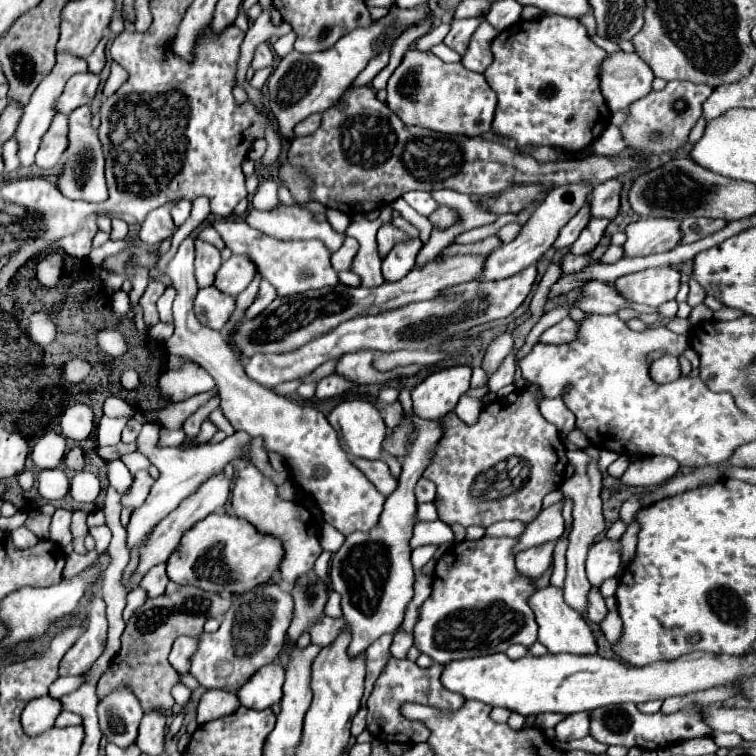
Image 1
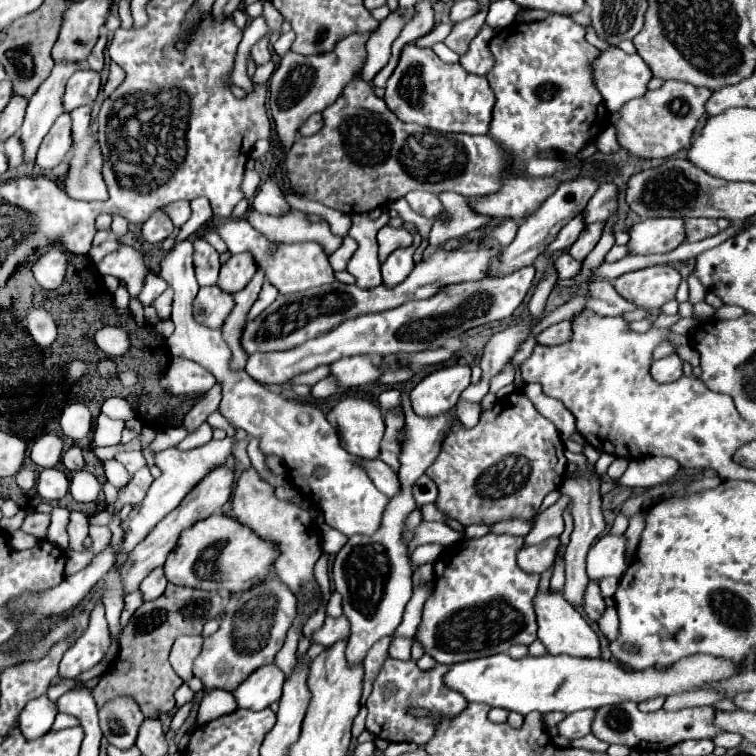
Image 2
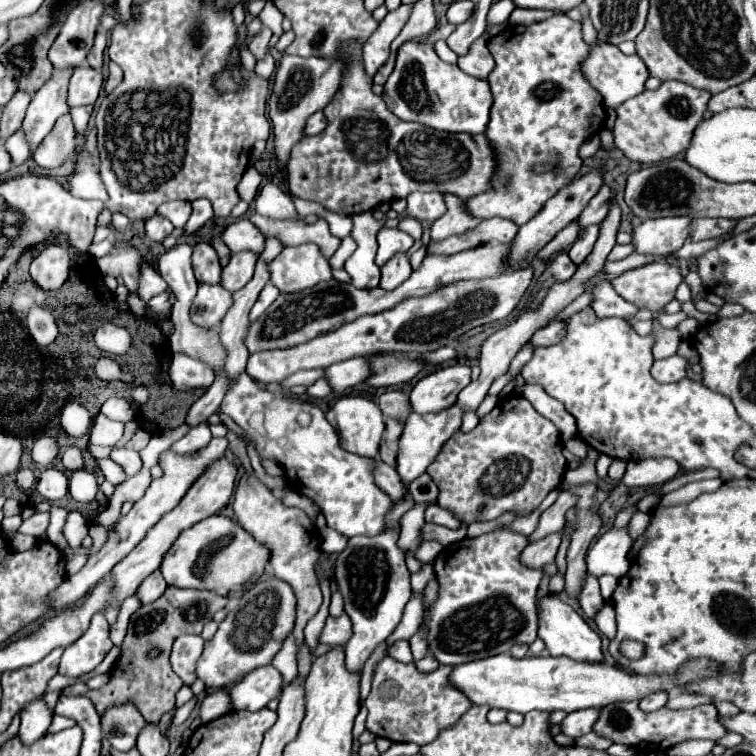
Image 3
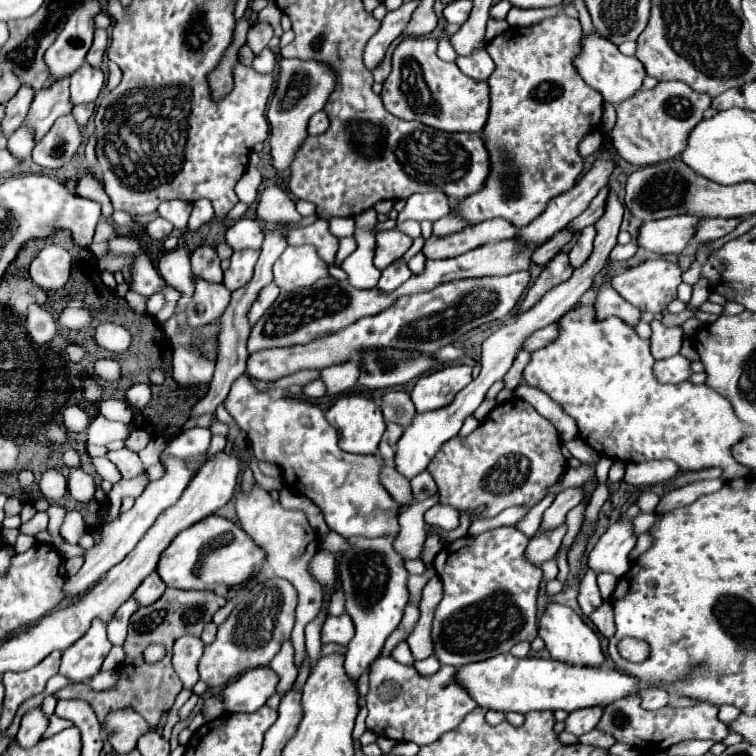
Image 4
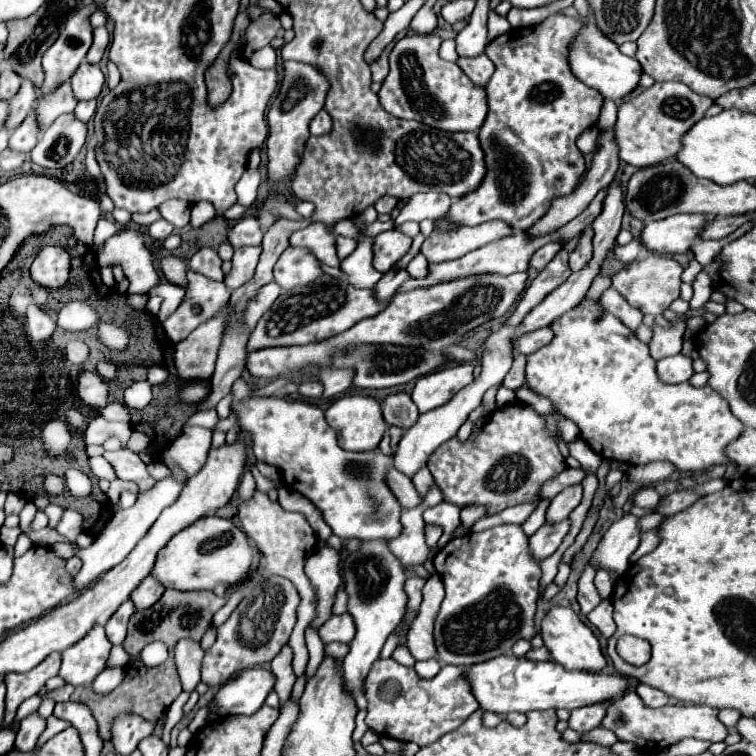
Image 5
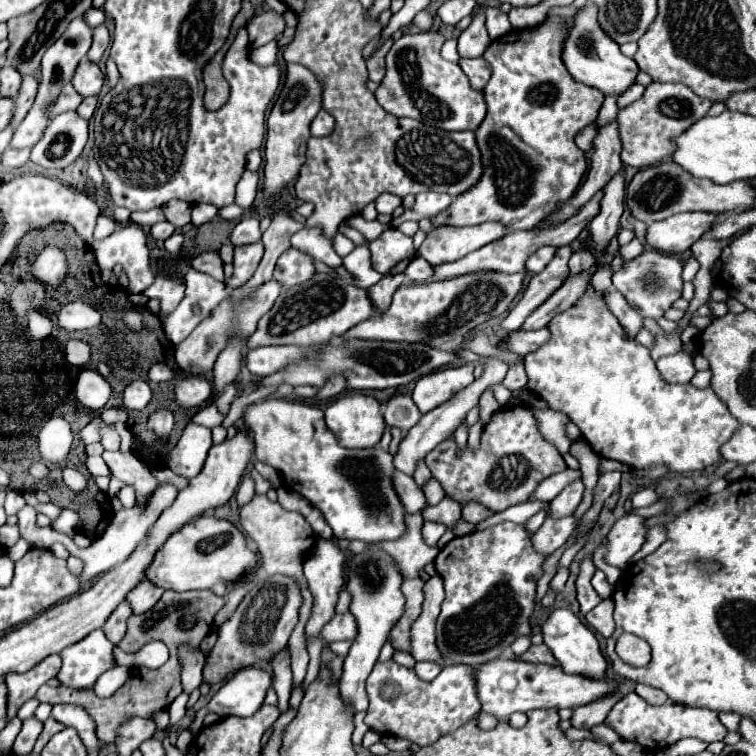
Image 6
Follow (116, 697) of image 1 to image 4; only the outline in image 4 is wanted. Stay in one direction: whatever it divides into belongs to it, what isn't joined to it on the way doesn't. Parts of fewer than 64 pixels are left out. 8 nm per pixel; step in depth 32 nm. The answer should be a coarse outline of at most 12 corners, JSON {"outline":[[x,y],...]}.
{"outline":[[112,712],[106,734],[118,754],[132,752],[152,726],[136,712]]}

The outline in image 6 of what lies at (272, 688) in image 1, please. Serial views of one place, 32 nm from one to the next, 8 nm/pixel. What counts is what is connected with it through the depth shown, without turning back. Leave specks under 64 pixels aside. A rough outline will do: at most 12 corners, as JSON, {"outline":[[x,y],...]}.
{"outline":[[248,666],[224,680],[189,729],[208,712],[252,716],[272,684],[268,670]]}

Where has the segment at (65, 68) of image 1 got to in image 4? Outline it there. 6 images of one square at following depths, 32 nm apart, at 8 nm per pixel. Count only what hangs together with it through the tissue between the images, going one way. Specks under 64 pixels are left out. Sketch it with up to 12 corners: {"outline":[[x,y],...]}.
{"outline":[[68,80],[36,92],[28,112],[36,140],[70,114]]}

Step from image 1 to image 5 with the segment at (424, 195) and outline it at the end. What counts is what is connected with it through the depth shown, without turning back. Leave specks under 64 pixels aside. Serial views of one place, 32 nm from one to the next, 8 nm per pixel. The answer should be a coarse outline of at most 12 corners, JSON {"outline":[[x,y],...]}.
{"outline":[[438,192],[414,194],[394,222],[438,220],[452,198]]}

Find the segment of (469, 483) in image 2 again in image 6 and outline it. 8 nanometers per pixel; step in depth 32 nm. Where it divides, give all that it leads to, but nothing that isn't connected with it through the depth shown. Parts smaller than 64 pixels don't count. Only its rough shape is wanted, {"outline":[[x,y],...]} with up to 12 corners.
{"outline":[[528,406],[502,408],[476,452],[424,460],[456,502],[494,512],[566,470]]}

